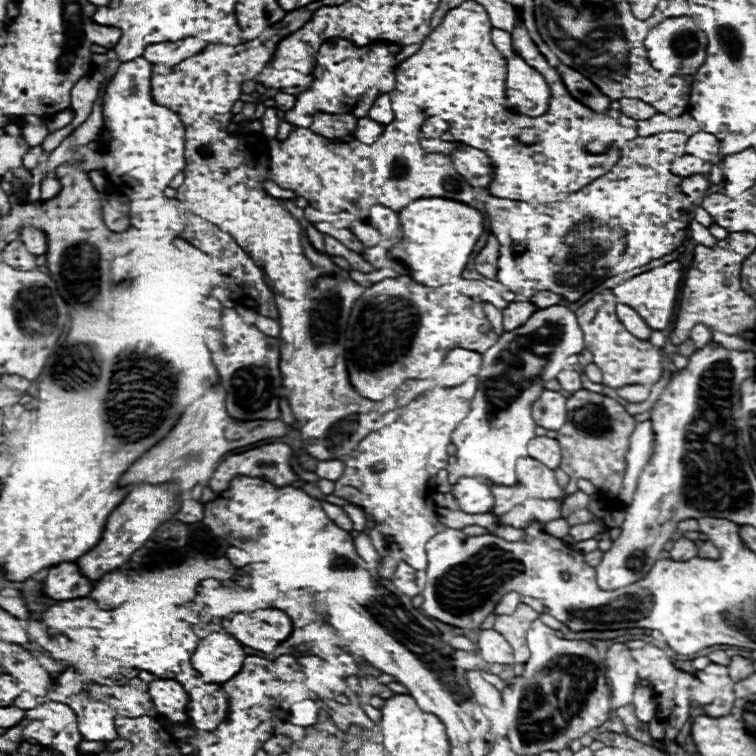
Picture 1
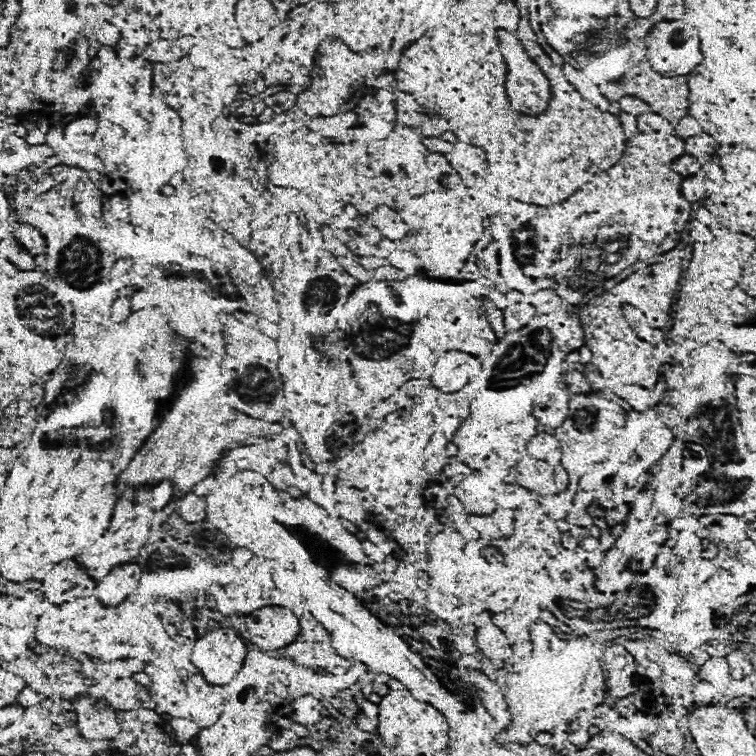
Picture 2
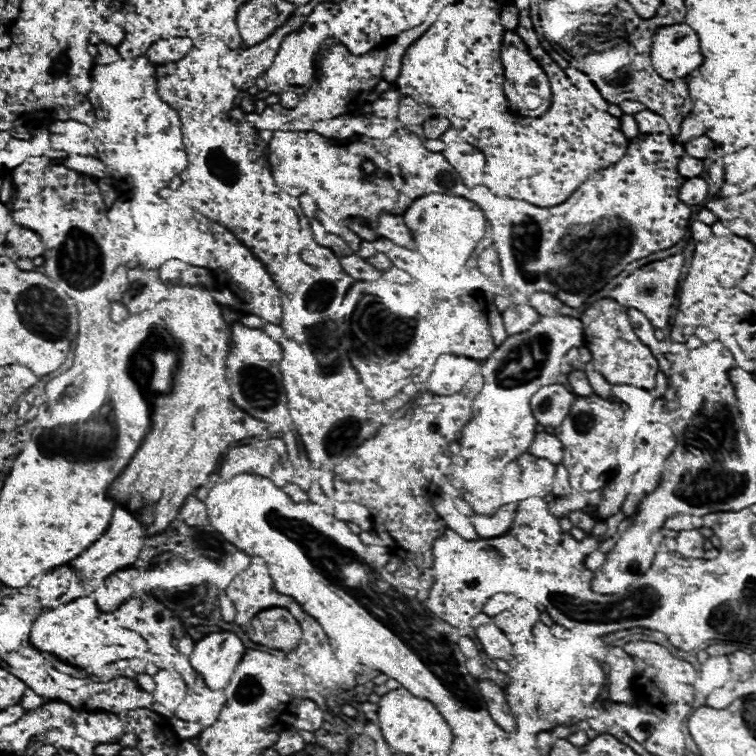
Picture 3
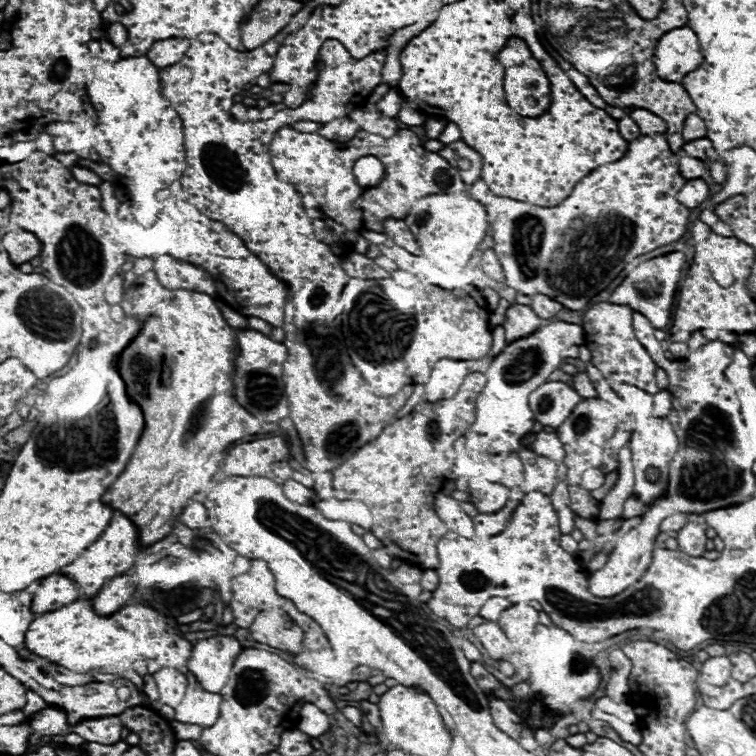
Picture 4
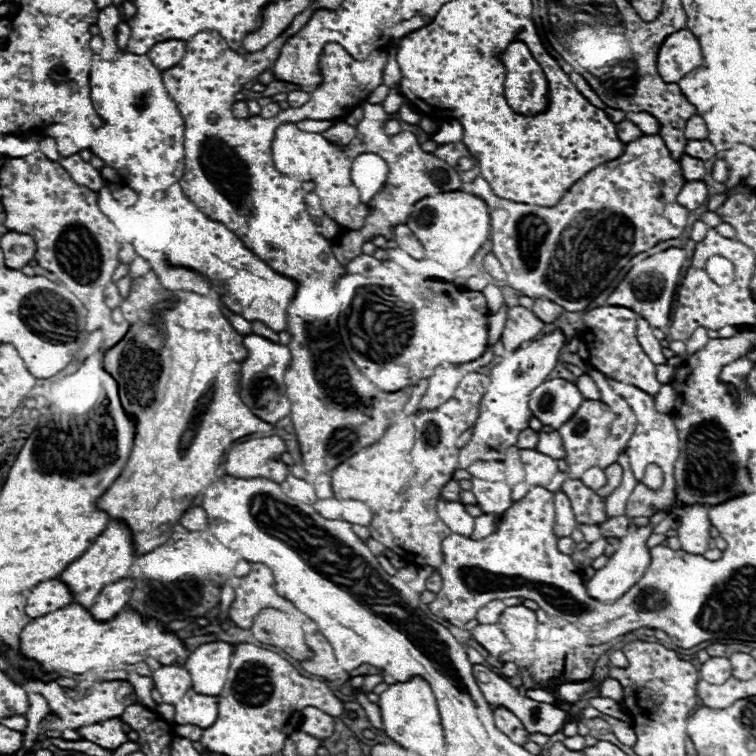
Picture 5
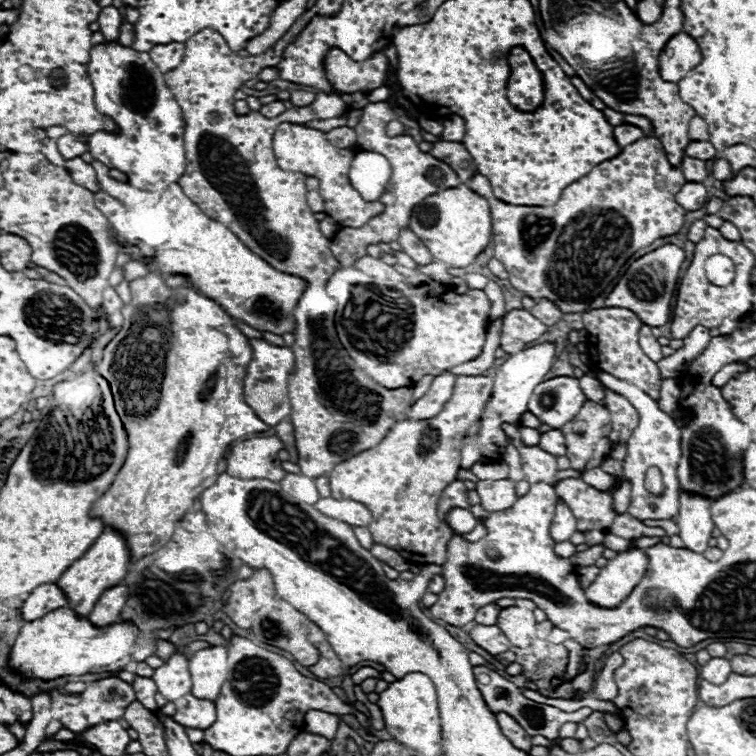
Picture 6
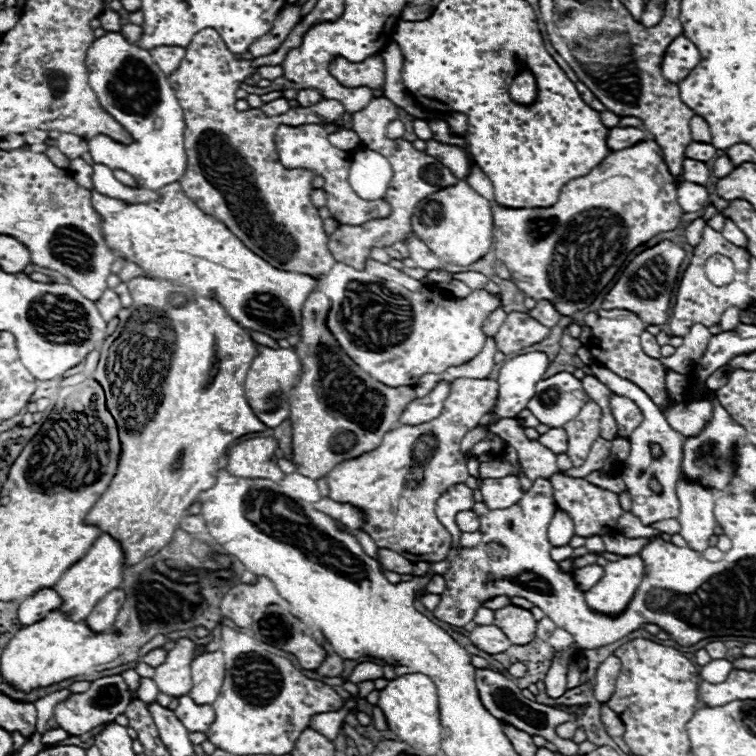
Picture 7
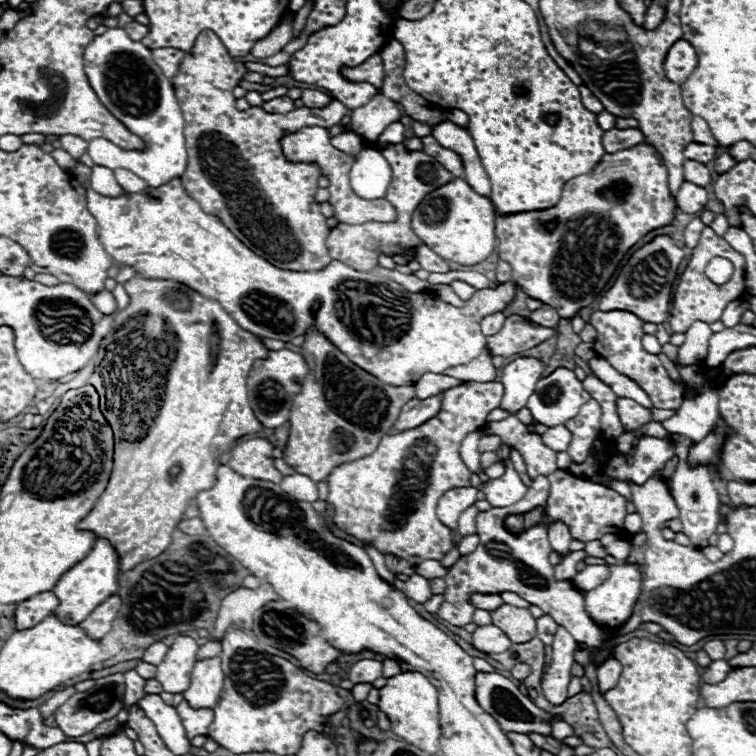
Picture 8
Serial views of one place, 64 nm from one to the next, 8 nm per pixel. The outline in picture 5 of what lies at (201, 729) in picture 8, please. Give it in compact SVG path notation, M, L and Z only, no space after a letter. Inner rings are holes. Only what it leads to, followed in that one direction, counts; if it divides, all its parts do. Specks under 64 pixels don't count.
M190 688L186 696L176 704L176 724L194 724L210 728L218 718L218 696L202 696Z

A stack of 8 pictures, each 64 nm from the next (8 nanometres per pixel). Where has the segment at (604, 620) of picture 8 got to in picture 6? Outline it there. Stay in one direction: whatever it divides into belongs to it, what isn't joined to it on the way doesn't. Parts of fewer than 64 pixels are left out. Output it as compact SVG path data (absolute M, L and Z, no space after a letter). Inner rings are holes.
M630 548L620 552L600 568L596 580L586 588L586 598L598 606L614 608L638 586L646 568L648 556L644 550Z

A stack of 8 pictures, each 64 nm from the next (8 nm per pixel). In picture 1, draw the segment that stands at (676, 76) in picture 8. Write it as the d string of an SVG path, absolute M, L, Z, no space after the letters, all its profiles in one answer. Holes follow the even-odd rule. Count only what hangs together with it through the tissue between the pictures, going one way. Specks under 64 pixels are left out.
M690 14L678 16L678 18L668 18L668 20L652 26L644 40L644 46L648 52L650 64L656 70L664 72L666 76L694 74L696 68L700 64L704 64L704 58L706 58L706 34L702 32L702 28L698 28L698 22Z

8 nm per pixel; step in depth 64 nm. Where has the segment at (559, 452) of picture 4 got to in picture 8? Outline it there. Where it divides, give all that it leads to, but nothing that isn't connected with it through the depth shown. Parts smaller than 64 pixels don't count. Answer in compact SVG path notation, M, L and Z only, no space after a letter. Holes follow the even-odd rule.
M564 426L558 428L548 428L548 432L542 434L542 442L548 448L554 448L554 452L564 452L570 444L570 432Z

